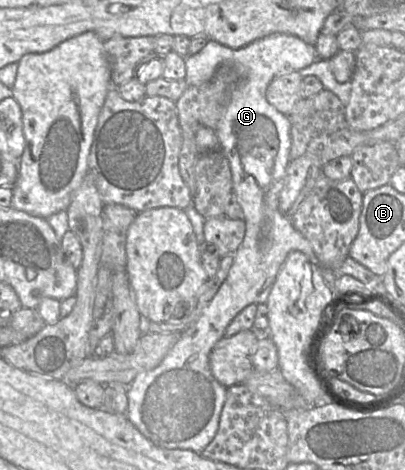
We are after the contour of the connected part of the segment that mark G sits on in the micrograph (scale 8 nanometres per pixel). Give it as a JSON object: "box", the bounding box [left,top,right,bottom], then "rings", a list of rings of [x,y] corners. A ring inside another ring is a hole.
{"box":[126,33,318,454],"rings":[[[283,33],[265,36],[239,49],[232,49],[217,41],[209,40],[199,52],[185,57],[186,76],[184,80],[188,86],[198,86],[209,81],[223,64],[234,65],[243,75],[243,79],[230,95],[216,132],[220,150],[229,160],[233,193],[243,210],[246,230],[243,241],[235,252],[235,259],[227,278],[209,304],[203,308],[196,322],[181,332],[180,339],[168,351],[158,366],[152,370],[139,373],[127,386],[128,407],[126,417],[146,438],[159,447],[192,450],[200,454],[213,440],[218,430],[227,389],[211,373],[209,355],[213,347],[225,336],[225,330],[229,323],[248,306],[248,303],[265,304],[267,302],[277,274],[290,252],[300,251],[311,260],[316,261],[314,250],[309,241],[294,228],[291,219],[279,211],[279,195],[283,189],[287,168],[291,161],[291,122],[287,115],[279,112],[267,101],[266,90],[270,82],[276,77],[299,72],[309,67],[317,59],[318,56],[313,45],[306,43],[299,37]]]}

